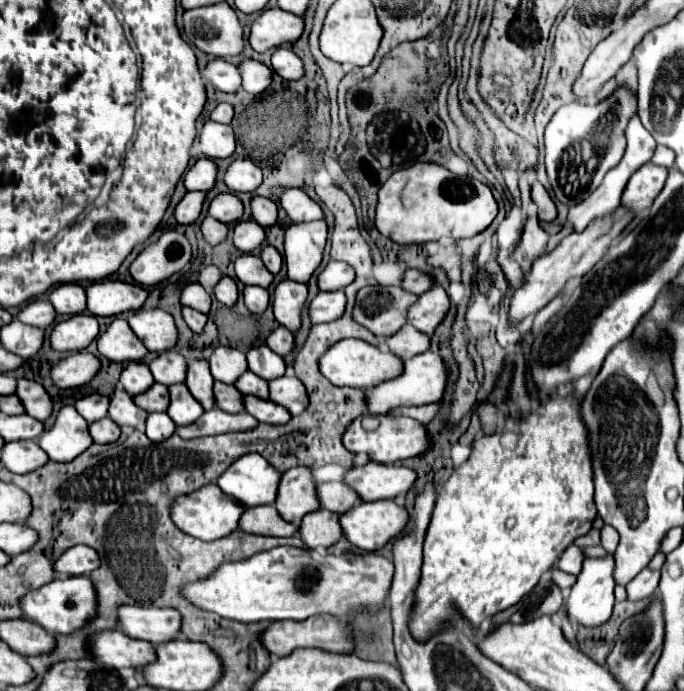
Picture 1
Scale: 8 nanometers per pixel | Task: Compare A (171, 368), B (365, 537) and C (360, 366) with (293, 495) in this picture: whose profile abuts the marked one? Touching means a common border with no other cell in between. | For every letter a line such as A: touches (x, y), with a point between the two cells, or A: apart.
A: apart
B: apart
C: apart

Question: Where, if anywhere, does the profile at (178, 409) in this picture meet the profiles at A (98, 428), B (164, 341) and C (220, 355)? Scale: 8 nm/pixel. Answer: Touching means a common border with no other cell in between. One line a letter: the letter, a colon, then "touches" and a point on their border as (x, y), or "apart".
A: apart
B: apart
C: apart

